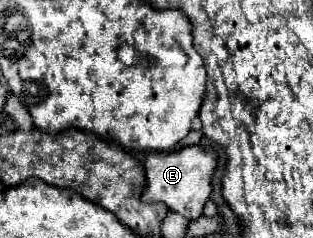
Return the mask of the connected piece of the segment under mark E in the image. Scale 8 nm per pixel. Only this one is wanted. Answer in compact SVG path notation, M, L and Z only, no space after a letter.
M199 145L183 147L179 151L167 151L167 153L149 153L145 157L145 173L147 173L147 185L143 189L141 199L147 203L161 201L171 211L187 217L187 219L199 219L203 215L203 207L209 201L211 195L211 177L217 167L217 155L213 151L205 151Z

